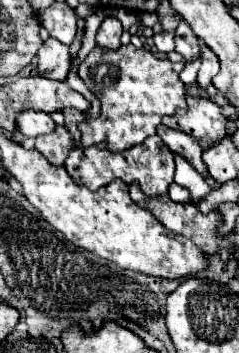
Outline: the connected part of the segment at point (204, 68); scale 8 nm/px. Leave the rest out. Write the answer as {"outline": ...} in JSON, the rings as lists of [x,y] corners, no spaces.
{"outline":[[[201,44],[201,56],[203,56],[203,64],[199,68],[199,74],[197,74],[197,82],[203,90],[207,90],[211,86],[211,78],[217,74],[217,66],[219,66],[219,60],[217,56],[205,46]]]}

